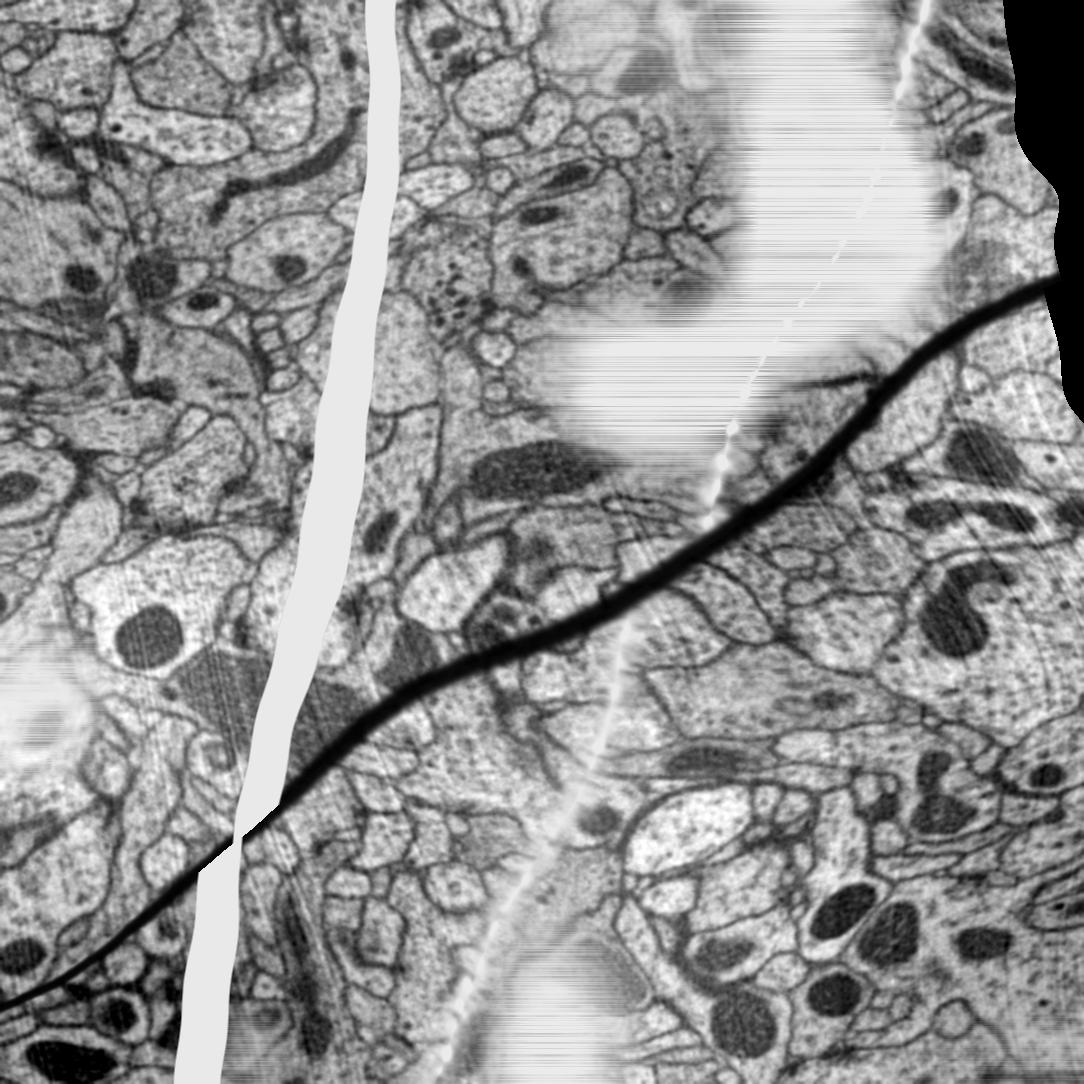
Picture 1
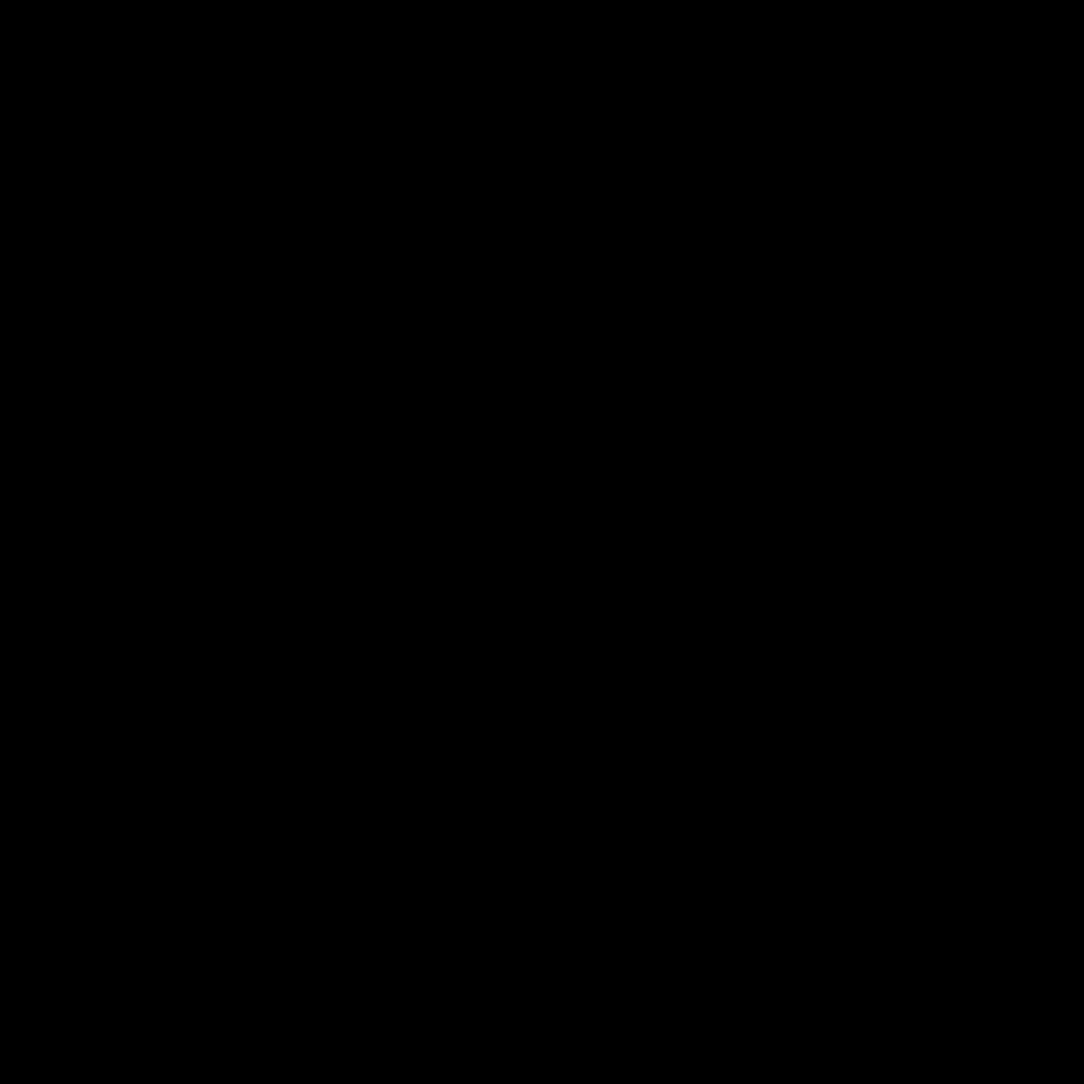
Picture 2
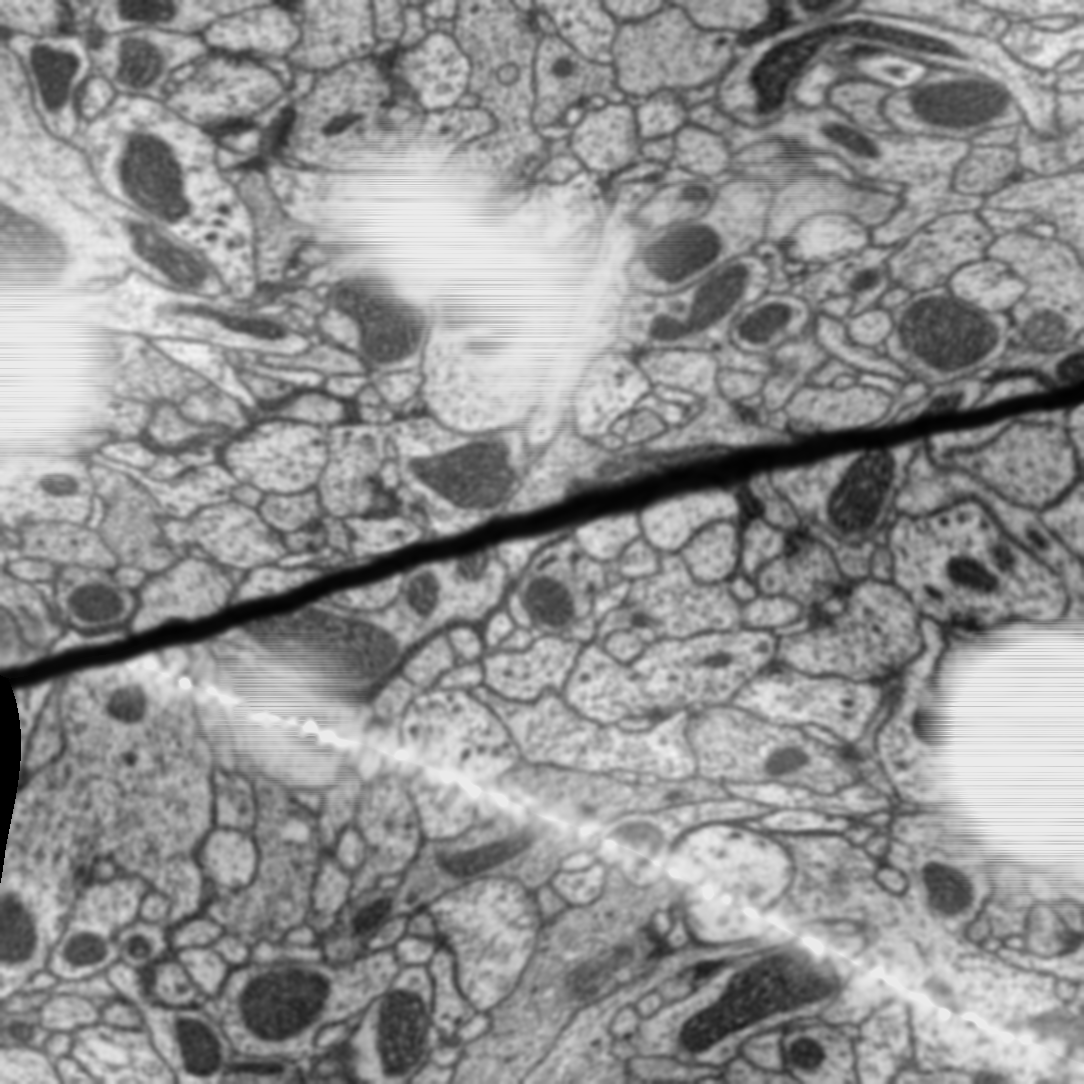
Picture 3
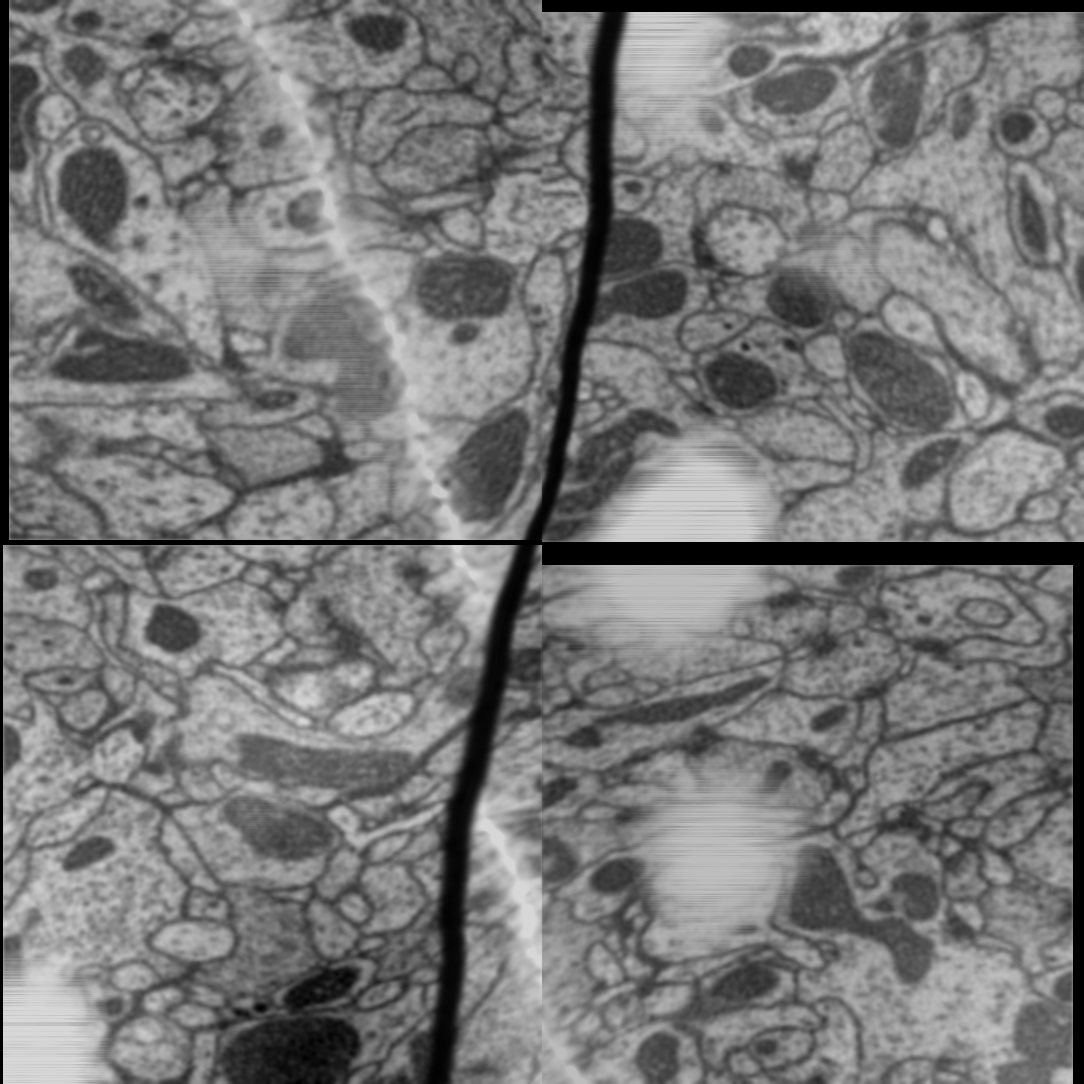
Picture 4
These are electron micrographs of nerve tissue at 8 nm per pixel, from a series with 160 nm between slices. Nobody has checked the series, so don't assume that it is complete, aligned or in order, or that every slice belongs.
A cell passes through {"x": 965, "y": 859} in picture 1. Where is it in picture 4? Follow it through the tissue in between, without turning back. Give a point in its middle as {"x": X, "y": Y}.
{"x": 964, "y": 882}

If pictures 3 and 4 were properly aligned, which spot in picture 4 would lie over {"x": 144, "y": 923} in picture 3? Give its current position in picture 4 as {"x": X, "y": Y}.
{"x": 134, "y": 998}

